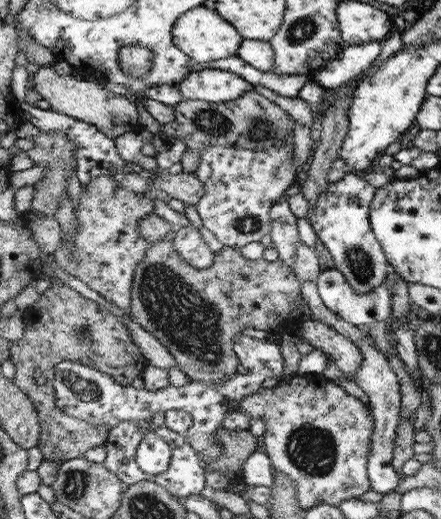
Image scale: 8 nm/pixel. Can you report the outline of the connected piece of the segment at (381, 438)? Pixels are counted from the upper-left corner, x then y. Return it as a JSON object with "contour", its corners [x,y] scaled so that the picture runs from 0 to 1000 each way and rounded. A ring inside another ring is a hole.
{"contour":[[[687,539],[680,547],[680,561],[689,570],[689,578],[705,595],[705,613],[744,624],[755,630],[769,644],[785,647],[796,659],[805,661],[821,682],[821,699],[812,705],[803,726],[796,736],[805,736],[823,755],[832,757],[837,767],[839,792],[846,800],[848,823],[844,825],[846,840],[841,840],[841,863],[837,879],[837,923],[839,940],[850,948],[878,952],[887,944],[898,942],[905,933],[907,921],[887,888],[891,886],[891,865],[896,861],[896,829],[907,809],[909,792],[909,748],[905,746],[905,728],[896,717],[882,707],[882,699],[873,682],[846,669],[848,655],[837,644],[841,630],[837,626],[819,626],[816,630],[778,617],[760,601],[732,590],[728,572],[723,570],[721,547],[717,541]]]}

